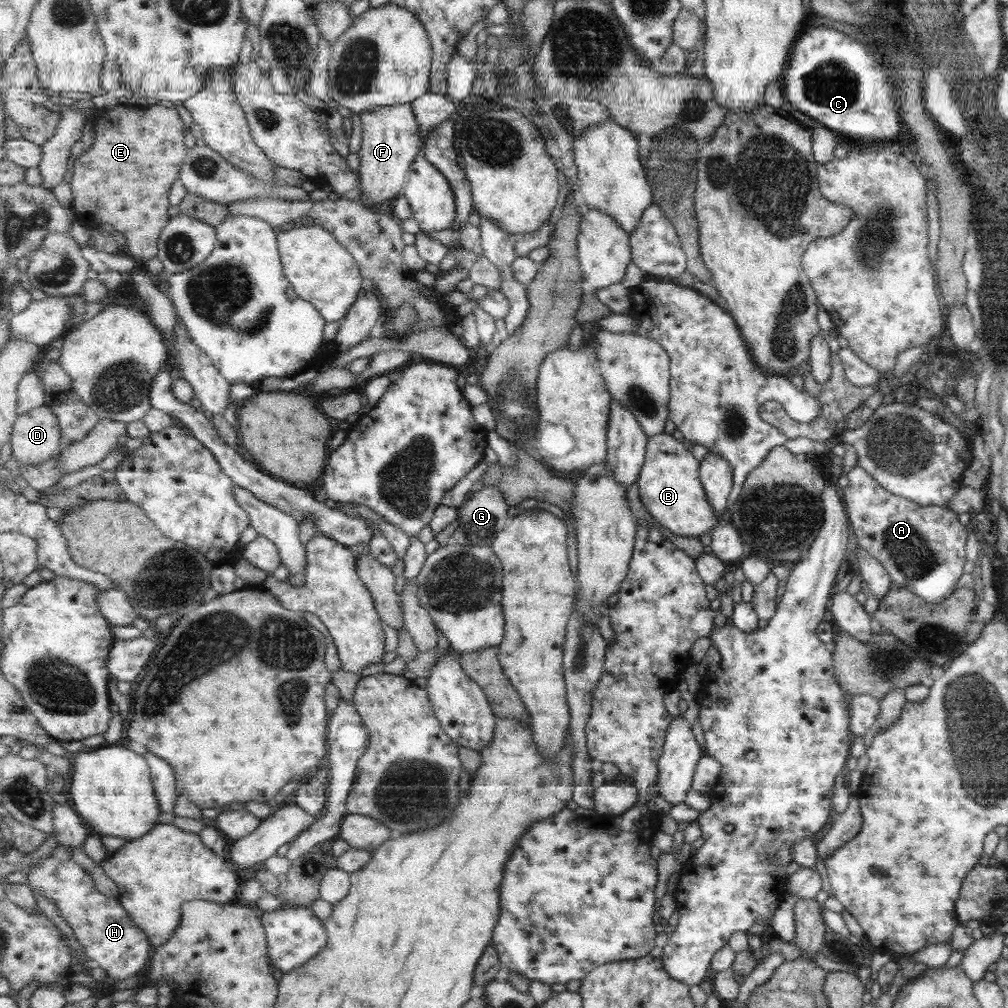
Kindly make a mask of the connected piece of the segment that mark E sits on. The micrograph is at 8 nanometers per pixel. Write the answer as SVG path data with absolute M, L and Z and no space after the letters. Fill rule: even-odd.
M116 103L111 108L95 108L89 114L96 135L93 146L78 158L69 182L73 194L71 207L87 226L105 223L122 232L128 242L126 252L143 263L158 256L161 233L171 218L169 190L180 179L181 167L189 152L185 146L185 124L176 109L161 104L140 108L137 105Z

